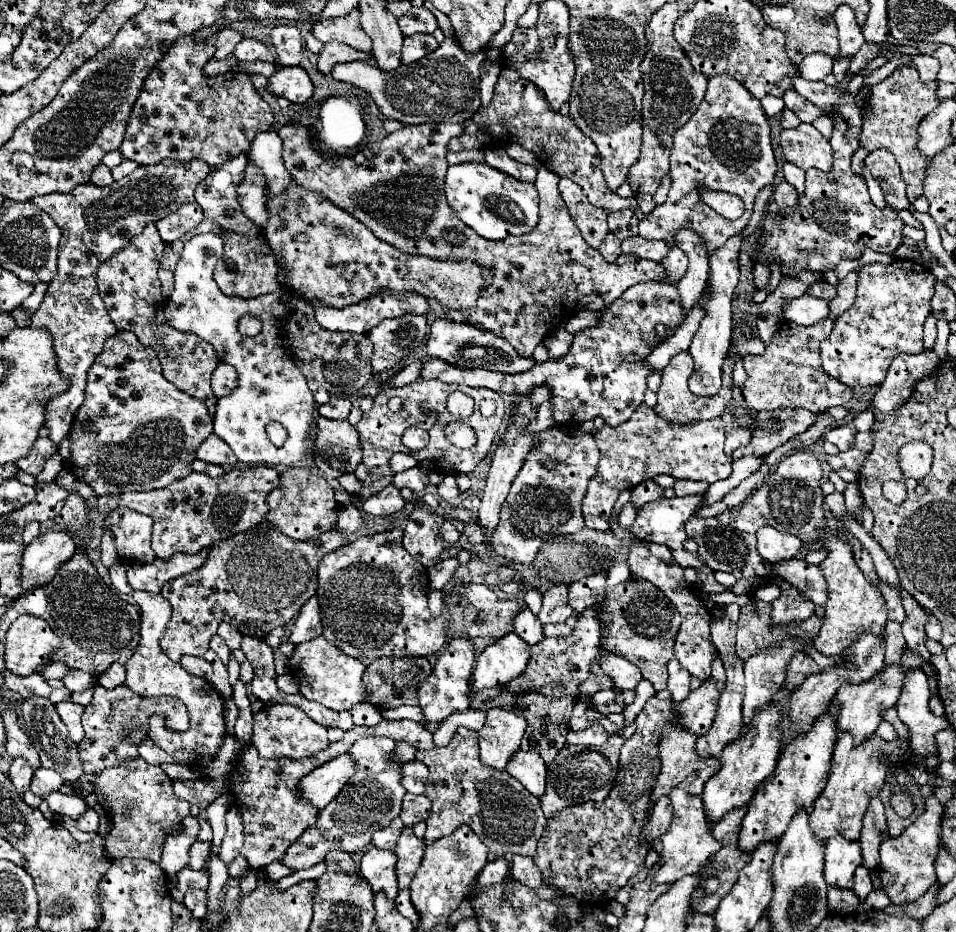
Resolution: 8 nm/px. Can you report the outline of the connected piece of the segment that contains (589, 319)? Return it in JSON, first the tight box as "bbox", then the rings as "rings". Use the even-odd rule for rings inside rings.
{"bbox":[565,311,601,335],"rings":[[[579,311],[579,313],[575,313],[575,315],[567,321],[565,329],[567,329],[571,335],[575,335],[575,333],[579,333],[579,331],[583,331],[583,329],[597,327],[599,323],[601,323],[601,311]]]}

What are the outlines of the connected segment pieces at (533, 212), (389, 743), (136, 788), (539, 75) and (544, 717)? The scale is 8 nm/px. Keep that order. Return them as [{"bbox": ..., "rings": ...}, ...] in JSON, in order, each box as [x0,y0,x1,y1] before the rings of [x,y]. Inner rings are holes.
[{"bbox":[445,163,539,239],"rings":[[[459,163],[459,165],[449,165],[447,177],[445,177],[445,197],[451,207],[451,211],[465,223],[469,225],[475,233],[479,233],[485,239],[505,239],[509,235],[525,235],[537,225],[539,209],[537,209],[537,191],[533,183],[519,181],[499,169],[489,167],[487,163]]]},{"bbox":[279,735,407,871],"rings":[[[371,735],[355,741],[349,753],[357,765],[357,773],[351,777],[347,787],[343,787],[339,795],[319,813],[317,825],[309,827],[299,837],[299,841],[295,841],[295,845],[287,849],[283,859],[279,859],[283,865],[293,871],[301,871],[321,863],[323,857],[333,849],[359,853],[365,849],[365,845],[371,843],[371,835],[375,829],[389,825],[391,819],[399,815],[401,801],[407,791],[401,785],[401,767],[389,765],[391,749],[395,749],[395,741],[389,737],[385,739],[379,735]]]},{"bbox":[93,757,189,861],"rings":[[[141,757],[123,761],[123,765],[105,769],[95,775],[93,781],[95,795],[103,797],[107,803],[107,817],[111,821],[111,831],[105,837],[105,849],[109,857],[133,857],[159,861],[165,837],[181,831],[181,821],[189,815],[189,803],[175,797],[169,777],[159,765],[149,765]]]},{"bbox":[503,15,575,111],"rings":[[[539,15],[539,21],[531,29],[517,29],[513,39],[503,47],[503,61],[507,67],[517,69],[521,77],[535,83],[547,97],[551,111],[559,111],[563,103],[569,101],[571,83],[575,73],[575,63],[567,49],[569,15]]]},{"bbox":[469,605,599,763],"rings":[[[597,605],[585,609],[577,619],[577,627],[569,637],[549,637],[531,647],[527,669],[519,679],[507,685],[497,685],[495,689],[469,691],[471,709],[511,709],[527,721],[527,731],[523,735],[521,749],[535,749],[545,763],[551,763],[555,755],[565,745],[565,735],[569,733],[569,717],[579,695],[579,685],[591,675],[591,663],[599,651],[599,617],[595,615]],[[555,685],[563,685],[561,691]]]}]

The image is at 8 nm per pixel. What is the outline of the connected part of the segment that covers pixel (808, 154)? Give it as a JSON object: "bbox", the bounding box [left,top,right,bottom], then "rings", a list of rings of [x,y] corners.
{"bbox":[781,123,833,171],"rings":[[[801,123],[795,129],[787,129],[781,133],[781,147],[785,159],[799,165],[801,169],[817,167],[821,171],[829,171],[833,151],[829,139],[823,137],[811,123]]]}

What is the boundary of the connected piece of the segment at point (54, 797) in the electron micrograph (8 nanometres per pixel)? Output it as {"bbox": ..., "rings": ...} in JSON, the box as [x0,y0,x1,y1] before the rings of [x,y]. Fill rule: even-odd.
{"bbox":[45,793,87,819],"rings":[[[49,793],[47,799],[45,799],[51,807],[51,811],[59,813],[59,815],[67,815],[71,819],[79,819],[85,809],[87,809],[87,803],[83,797],[77,797],[77,795],[65,795],[65,793]]]}

